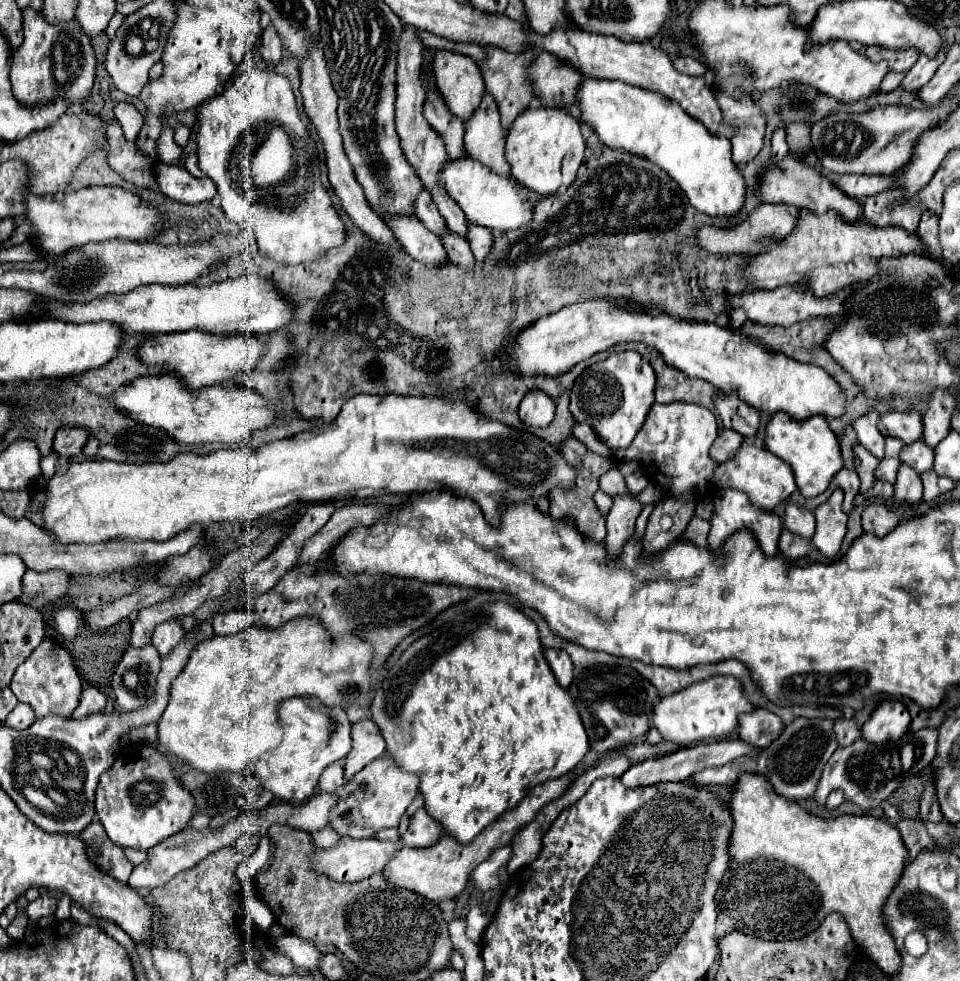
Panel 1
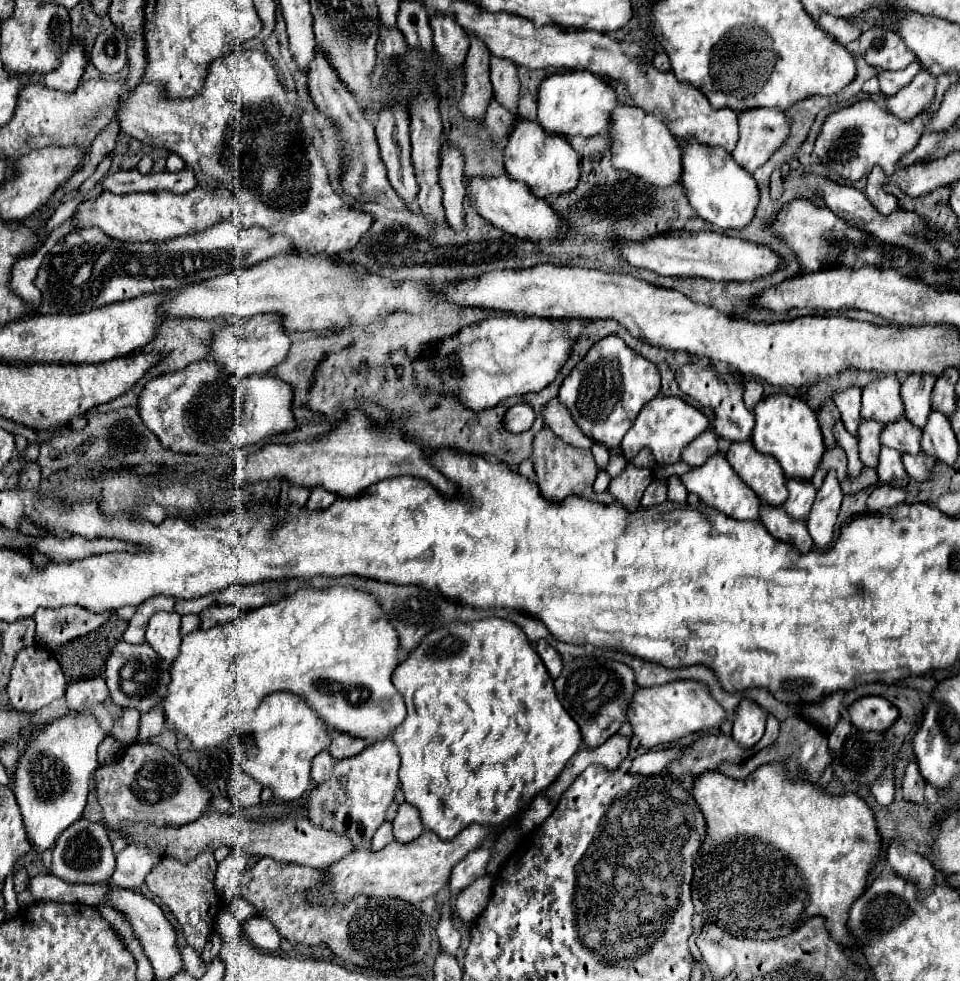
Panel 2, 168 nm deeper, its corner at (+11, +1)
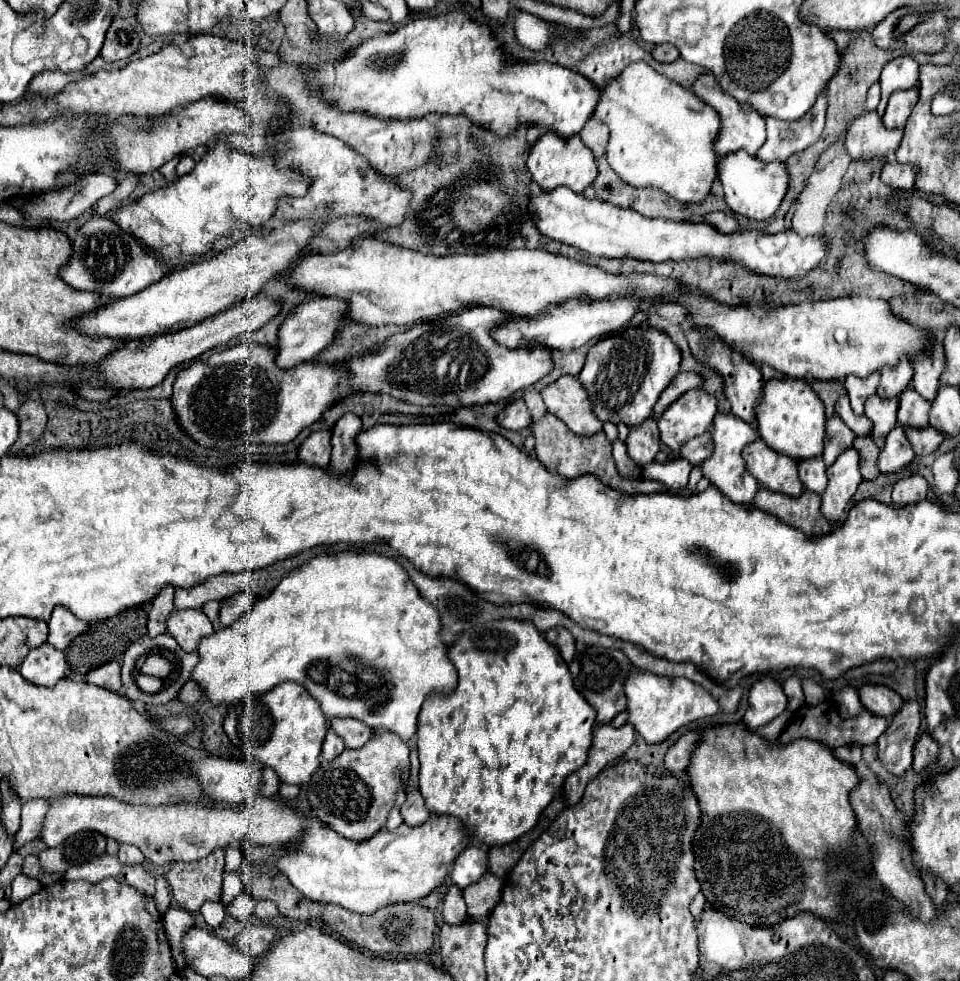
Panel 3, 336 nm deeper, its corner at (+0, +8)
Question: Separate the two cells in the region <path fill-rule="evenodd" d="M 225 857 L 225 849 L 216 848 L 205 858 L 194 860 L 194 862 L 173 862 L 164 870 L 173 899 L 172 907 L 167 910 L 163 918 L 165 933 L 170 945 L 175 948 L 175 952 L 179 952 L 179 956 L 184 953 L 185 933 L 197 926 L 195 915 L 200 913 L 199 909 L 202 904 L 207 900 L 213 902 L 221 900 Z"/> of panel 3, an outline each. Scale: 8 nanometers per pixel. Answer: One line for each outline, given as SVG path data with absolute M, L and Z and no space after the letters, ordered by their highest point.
M216 848L213 849L213 852L210 852L208 856L205 856L205 858L194 860L194 862L173 862L165 868L164 873L166 880L169 882L168 886L170 887L173 904L197 915L200 913L199 909L202 907L202 904L207 900L220 902L225 857L225 849Z
M172 904L163 920L169 943L175 948L175 952L179 952L179 956L181 956L184 953L185 933L197 926L195 924L195 914Z

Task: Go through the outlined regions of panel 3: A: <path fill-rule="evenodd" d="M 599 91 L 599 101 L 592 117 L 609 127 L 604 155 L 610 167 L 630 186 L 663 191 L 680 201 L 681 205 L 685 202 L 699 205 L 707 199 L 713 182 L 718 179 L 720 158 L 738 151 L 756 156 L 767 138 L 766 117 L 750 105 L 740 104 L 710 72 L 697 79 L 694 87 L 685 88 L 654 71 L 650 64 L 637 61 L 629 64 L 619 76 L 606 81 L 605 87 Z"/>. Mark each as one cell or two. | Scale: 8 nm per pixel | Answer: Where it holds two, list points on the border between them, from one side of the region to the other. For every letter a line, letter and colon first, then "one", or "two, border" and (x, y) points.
A: two, border (692, 88), (698, 97), (719, 114), (720, 130), (715, 139), (715, 150), (720, 157)

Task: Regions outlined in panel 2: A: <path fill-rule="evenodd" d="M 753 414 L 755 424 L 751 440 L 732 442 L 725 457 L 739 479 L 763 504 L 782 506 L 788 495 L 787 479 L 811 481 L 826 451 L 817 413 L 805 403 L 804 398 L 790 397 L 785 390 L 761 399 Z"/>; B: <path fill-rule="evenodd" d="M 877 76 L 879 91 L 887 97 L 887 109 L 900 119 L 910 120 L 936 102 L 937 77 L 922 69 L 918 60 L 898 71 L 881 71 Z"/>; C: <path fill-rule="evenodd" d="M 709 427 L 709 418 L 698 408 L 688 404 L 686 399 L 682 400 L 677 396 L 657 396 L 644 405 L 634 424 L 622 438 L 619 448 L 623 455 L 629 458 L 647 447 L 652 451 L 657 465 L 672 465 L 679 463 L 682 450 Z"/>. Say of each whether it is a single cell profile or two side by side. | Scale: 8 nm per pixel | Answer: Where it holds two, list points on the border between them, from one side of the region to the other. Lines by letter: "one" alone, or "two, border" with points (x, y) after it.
A: two, border (751, 439), (755, 448), (766, 454), (771, 454), (775, 458), (787, 478)
B: two, border (922, 69), (907, 84), (887, 98)
C: one

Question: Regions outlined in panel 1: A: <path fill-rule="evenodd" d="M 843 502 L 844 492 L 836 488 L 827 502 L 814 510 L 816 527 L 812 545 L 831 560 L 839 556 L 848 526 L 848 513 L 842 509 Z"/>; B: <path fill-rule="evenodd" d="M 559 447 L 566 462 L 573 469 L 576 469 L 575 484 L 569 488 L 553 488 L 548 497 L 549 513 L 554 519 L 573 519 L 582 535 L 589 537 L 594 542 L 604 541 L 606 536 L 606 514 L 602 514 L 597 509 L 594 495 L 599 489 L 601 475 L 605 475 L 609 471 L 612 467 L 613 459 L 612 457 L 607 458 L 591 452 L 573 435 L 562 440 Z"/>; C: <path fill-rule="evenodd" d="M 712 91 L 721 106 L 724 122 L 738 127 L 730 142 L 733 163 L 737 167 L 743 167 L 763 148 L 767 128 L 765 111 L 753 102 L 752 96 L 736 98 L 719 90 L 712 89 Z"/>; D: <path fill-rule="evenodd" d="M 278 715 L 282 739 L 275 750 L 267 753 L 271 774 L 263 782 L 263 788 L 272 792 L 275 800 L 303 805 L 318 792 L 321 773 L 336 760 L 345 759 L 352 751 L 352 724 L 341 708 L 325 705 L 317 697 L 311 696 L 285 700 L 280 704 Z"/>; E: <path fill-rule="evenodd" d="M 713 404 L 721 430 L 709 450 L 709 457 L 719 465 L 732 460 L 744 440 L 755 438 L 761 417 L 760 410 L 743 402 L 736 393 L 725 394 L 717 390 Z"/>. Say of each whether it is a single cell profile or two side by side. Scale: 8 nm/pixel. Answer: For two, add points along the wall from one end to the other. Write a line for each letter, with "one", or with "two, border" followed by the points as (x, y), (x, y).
A: one
B: one
C: one
D: one
E: two, border (721, 428), (730, 428), (737, 431), (745, 439)

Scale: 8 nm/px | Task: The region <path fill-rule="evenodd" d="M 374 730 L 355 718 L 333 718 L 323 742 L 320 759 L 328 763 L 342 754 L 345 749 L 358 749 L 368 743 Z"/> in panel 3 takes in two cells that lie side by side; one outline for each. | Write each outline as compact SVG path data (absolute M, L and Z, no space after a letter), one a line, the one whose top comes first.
M333 718L329 720L329 728L333 729L345 742L346 749L358 749L368 743L374 730L355 718Z
M329 728L327 735L325 735L320 759L328 763L330 760L334 760L342 754L345 749L345 742L341 739L341 736L338 736L333 729Z

